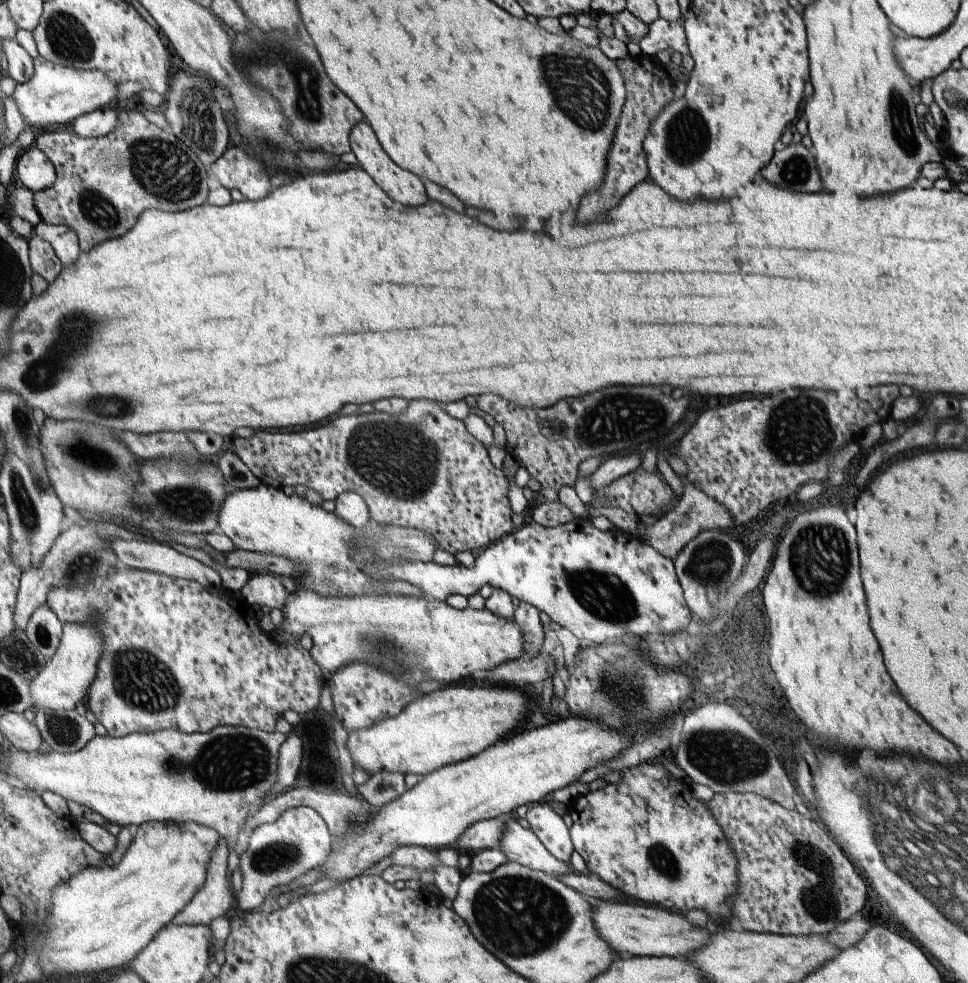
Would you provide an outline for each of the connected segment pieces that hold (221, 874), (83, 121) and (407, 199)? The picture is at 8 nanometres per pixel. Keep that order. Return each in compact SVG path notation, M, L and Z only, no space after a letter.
M220 840L207 868L204 886L171 920L175 925L209 925L214 919L231 914L234 893L226 879L227 841Z
M112 109L84 113L72 122L74 132L84 138L106 136L117 127L118 115L118 112Z
M364 121L355 124L354 130L350 134L350 141L351 151L358 160L357 165L373 177L376 184L380 184L380 188L384 188L384 192L388 192L388 196L392 196L392 200L400 200L400 204L408 204L408 206L422 206L426 202L426 192L424 192L422 180L418 176L414 176L415 173L400 168L400 165L397 165L388 156L370 124L366 124Z

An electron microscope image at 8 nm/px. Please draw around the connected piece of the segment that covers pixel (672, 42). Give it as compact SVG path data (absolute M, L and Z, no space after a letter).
M658 18L649 24L648 34L641 38L637 44L644 55L655 57L660 50L672 50L682 54L681 67L689 75L694 68L694 59L689 53L689 46L685 35L685 28L670 22L666 19Z

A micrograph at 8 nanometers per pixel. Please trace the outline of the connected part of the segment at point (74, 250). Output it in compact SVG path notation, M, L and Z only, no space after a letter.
M41 220L33 228L33 232L52 245L64 267L75 264L79 258L81 253L79 236L69 226L49 225Z

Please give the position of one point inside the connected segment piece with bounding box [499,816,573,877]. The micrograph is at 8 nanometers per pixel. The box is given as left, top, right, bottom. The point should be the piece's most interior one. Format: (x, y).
(519, 844)

